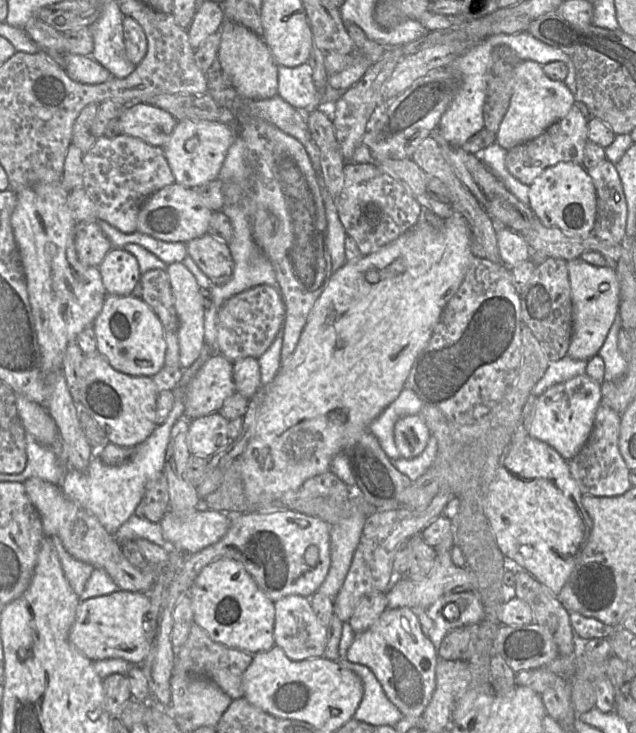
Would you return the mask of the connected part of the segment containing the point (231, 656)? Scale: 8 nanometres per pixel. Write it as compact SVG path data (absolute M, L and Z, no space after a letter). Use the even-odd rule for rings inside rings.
M195 621L184 644L175 650L178 663L181 663L187 671L210 678L232 699L243 697L242 676L253 660L252 654L213 641Z

